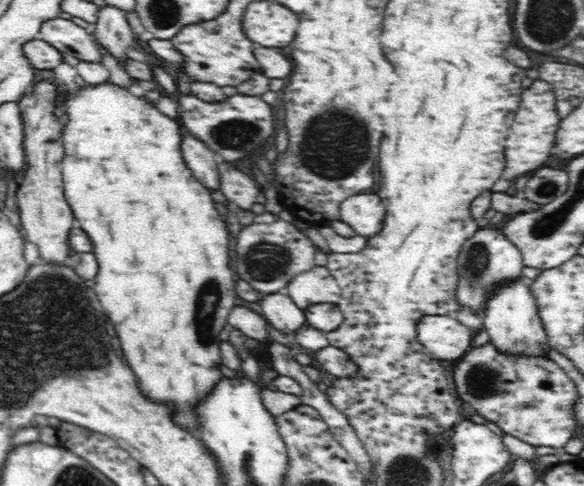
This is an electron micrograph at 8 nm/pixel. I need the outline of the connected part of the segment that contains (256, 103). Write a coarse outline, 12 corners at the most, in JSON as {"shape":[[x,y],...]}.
{"shape":[[238,93],[181,97],[191,135],[233,163],[275,131],[272,106]]}

